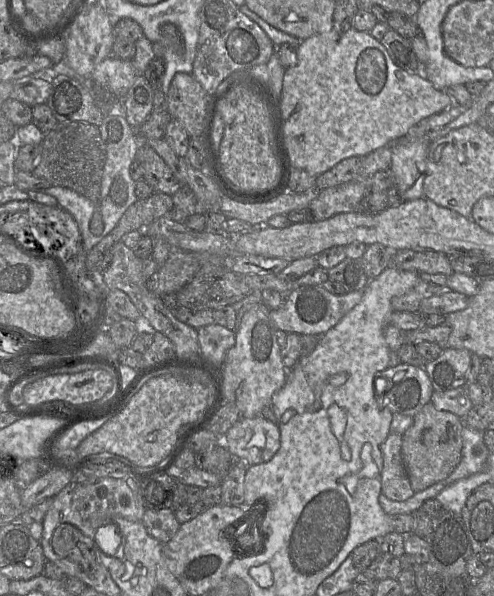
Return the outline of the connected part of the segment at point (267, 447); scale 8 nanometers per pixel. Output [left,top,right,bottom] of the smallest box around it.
[222,415,280,465]

